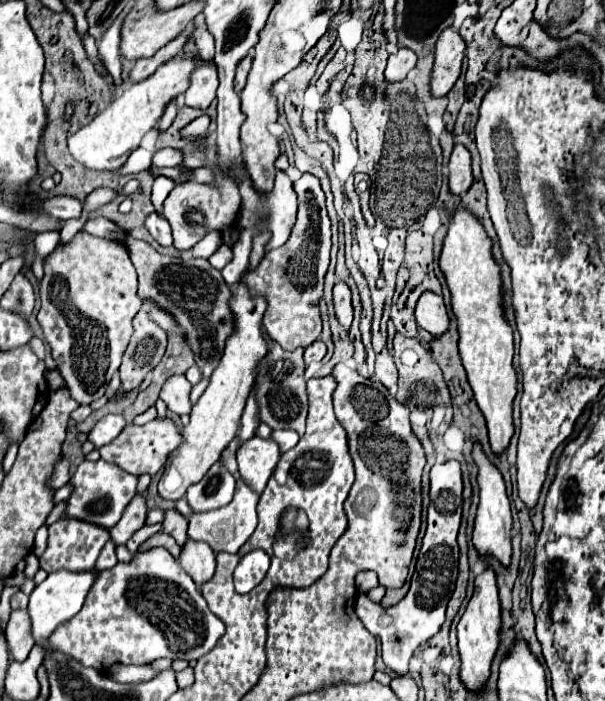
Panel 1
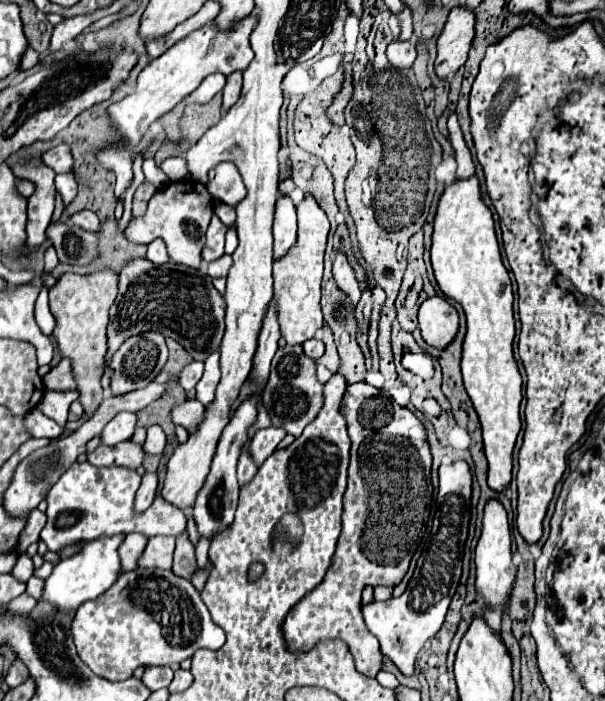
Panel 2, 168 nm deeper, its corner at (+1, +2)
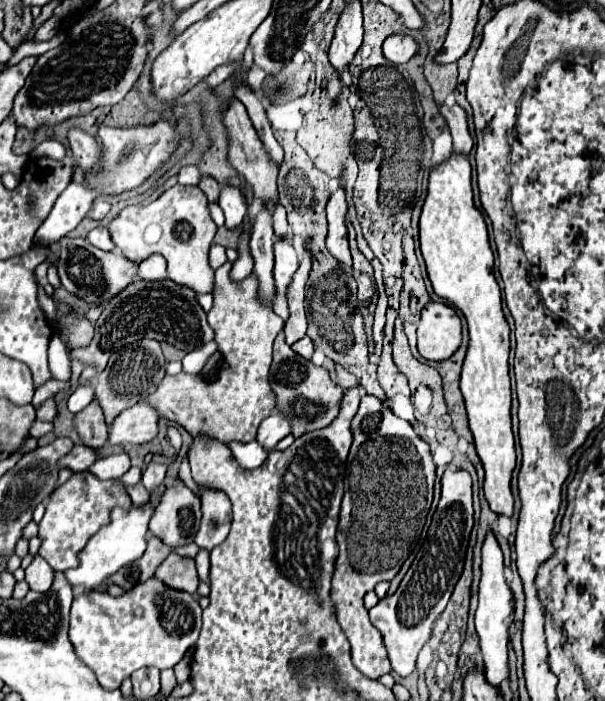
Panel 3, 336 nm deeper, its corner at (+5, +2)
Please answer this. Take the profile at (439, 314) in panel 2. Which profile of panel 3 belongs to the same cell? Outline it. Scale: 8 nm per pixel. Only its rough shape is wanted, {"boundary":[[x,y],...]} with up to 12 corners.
{"boundary":[[430,301],[418,321],[418,351],[446,361],[462,343],[456,311]]}

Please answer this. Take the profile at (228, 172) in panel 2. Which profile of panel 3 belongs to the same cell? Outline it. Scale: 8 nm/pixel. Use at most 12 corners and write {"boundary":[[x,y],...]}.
{"boundary":[[230,185],[220,191],[220,207],[230,231],[242,227],[248,205]]}

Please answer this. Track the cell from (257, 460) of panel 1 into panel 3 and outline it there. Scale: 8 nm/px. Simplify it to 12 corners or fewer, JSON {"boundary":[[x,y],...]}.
{"boundary":[[272,413],[258,427],[258,443],[274,449],[292,433],[290,421]]}

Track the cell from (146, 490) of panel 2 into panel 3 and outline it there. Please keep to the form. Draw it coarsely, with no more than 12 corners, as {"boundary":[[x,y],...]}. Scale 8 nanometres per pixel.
{"boundary":[[150,463],[142,485],[154,491],[166,477],[166,465]]}

